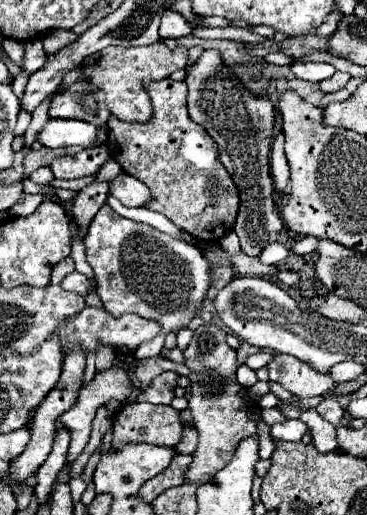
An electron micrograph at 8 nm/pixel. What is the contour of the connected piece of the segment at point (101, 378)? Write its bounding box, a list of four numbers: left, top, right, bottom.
[58,368,138,482]

